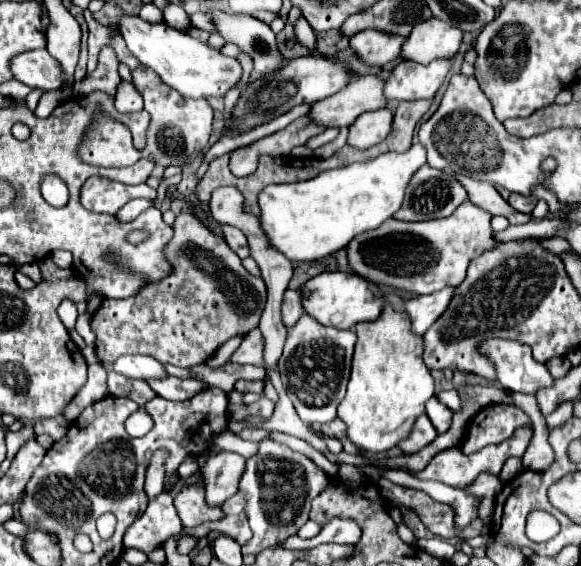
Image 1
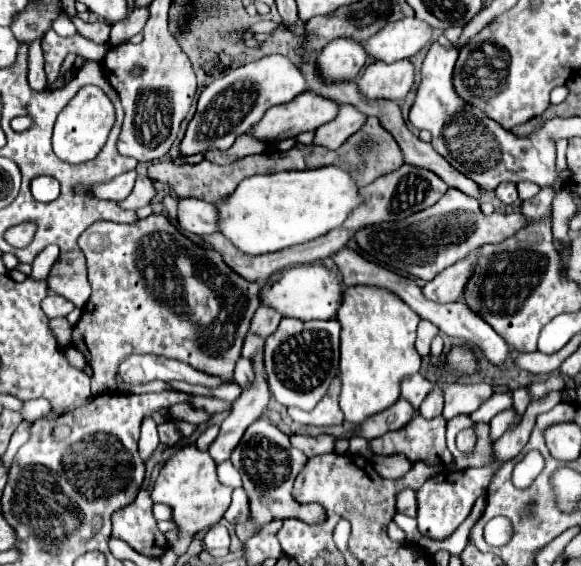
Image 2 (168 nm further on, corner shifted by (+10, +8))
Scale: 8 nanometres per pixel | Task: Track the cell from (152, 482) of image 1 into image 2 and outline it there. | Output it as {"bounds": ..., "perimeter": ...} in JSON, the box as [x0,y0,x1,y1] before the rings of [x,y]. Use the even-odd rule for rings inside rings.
{"bounds":[140,416,160,460],"perimeter":[[[148,416],[148,418],[144,418],[144,424],[142,424],[142,436],[140,436],[140,456],[142,456],[144,460],[148,460],[148,458],[154,454],[154,450],[158,448],[158,444],[160,444],[160,440],[158,440],[156,424],[154,424],[154,420]]]}

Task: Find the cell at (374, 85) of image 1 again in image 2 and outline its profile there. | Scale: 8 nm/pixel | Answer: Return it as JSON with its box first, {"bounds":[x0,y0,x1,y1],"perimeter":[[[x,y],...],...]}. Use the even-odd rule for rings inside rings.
{"bounds":[250,92,338,142],"perimeter":[[[302,92],[296,100],[270,108],[266,116],[250,130],[250,134],[264,142],[280,142],[296,138],[300,132],[316,130],[328,124],[338,114],[338,104],[318,94]]]}

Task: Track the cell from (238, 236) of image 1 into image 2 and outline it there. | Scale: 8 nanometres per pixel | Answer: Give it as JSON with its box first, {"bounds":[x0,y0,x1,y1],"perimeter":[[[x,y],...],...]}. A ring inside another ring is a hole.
{"bounds":[178,198,216,234],"perimeter":[[[196,198],[178,200],[178,224],[192,234],[212,234],[216,230],[216,208]]]}

